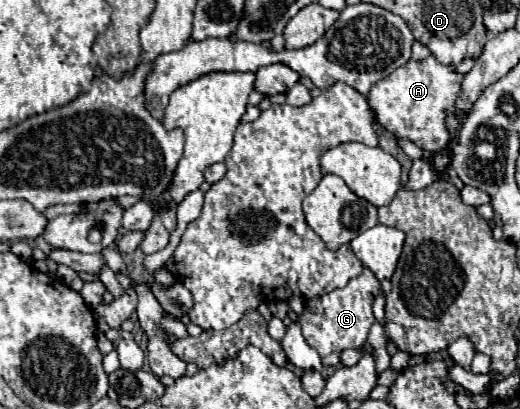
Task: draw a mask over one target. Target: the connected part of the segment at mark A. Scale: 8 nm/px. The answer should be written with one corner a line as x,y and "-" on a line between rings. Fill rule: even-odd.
432,54
424,60
408,60
384,80
378,80
368,92
368,104
376,122
398,138
406,138
426,152
444,150
454,136
446,128
446,118
456,112
456,100
464,74
456,72
454,64
440,64

